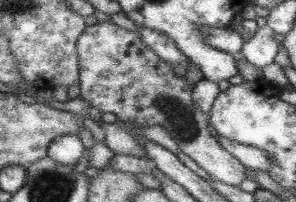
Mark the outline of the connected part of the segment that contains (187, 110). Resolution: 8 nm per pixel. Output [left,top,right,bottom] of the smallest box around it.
[76,22,247,186]

